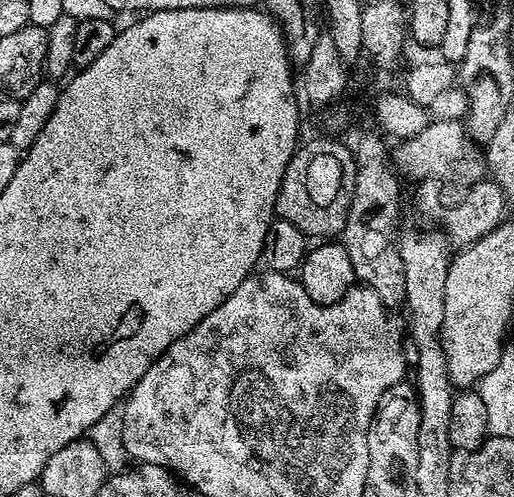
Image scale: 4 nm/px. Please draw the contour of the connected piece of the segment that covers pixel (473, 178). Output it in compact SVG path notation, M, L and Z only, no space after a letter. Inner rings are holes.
M432 120L422 134L399 141L390 159L401 177L409 176L415 182L436 178L432 176L453 176L460 186L473 186L486 176L485 153L469 136L467 127L461 121Z

